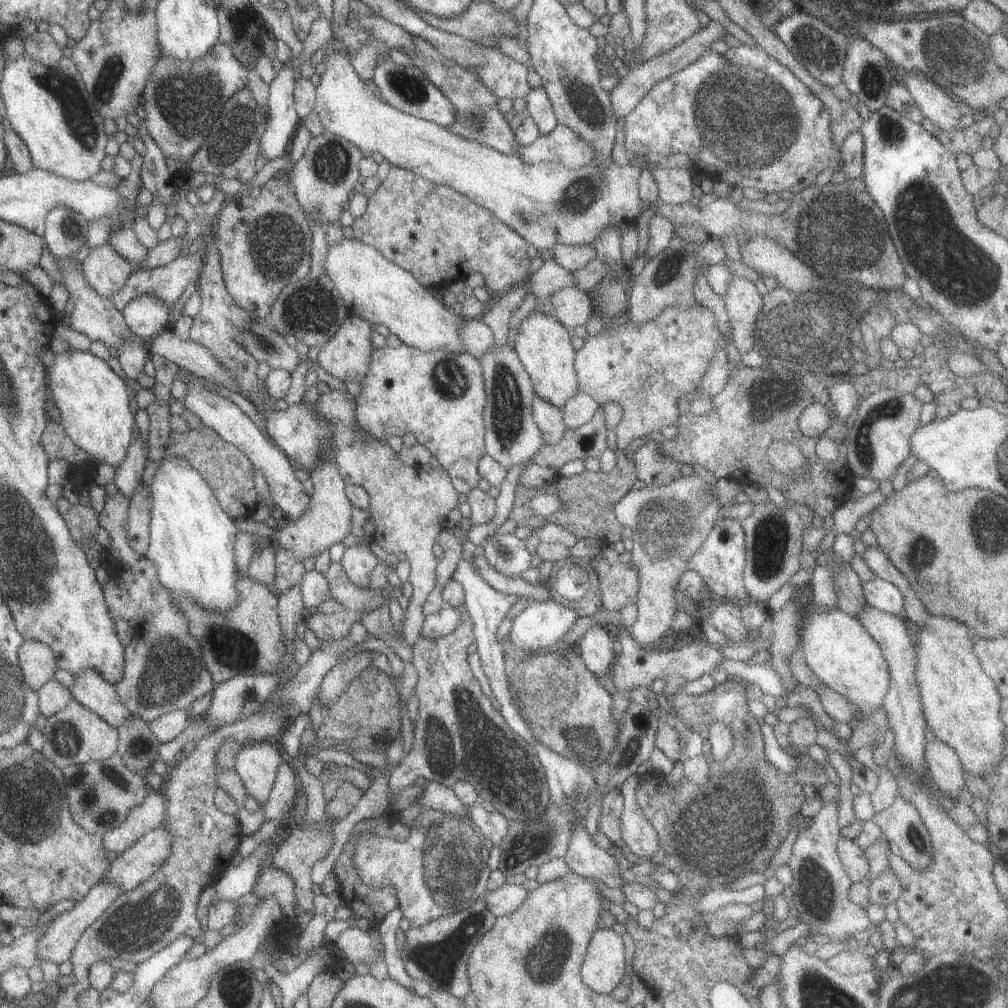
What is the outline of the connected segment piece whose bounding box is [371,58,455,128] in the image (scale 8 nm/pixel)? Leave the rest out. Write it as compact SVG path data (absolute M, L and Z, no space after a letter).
M383 58L373 68L371 82L379 90L385 104L395 106L397 110L401 110L401 112L405 112L409 116L415 116L415 118L421 118L421 120L427 120L427 122L435 122L435 124L439 124L443 128L447 128L455 118L451 102L415 66L399 66L399 64L393 64L389 58Z

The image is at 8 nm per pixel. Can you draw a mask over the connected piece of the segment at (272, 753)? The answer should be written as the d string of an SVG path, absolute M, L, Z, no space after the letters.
M253 742L237 750L233 770L243 782L243 788L251 798L263 806L269 798L269 790L275 782L277 768L281 764L281 754L275 748L275 742Z

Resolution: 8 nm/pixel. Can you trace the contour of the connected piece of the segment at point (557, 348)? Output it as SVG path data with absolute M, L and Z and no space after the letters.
M535 308L519 322L513 338L513 350L523 364L535 394L557 408L561 408L571 396L577 394L577 376L573 370L575 350L571 348L571 336L571 330L567 330L559 320Z

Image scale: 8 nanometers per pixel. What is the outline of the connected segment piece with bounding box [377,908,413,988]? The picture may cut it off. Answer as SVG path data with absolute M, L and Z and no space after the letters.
M399 908L387 912L387 916L383 916L383 920L377 926L377 932L381 936L381 948L383 948L383 958L387 964L387 974L391 980L395 980L397 984L411 988L411 976L407 974L399 952L399 942L395 940L395 932L399 928L399 922L403 920L403 912Z

